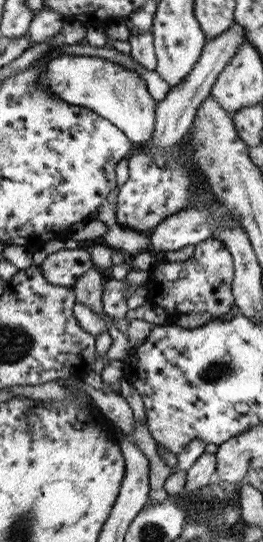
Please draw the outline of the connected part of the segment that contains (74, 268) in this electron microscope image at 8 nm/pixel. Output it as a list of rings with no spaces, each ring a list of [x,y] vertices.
[[[78,247],[48,254],[41,262],[42,276],[50,284],[70,288],[79,276],[92,268],[89,252]]]

